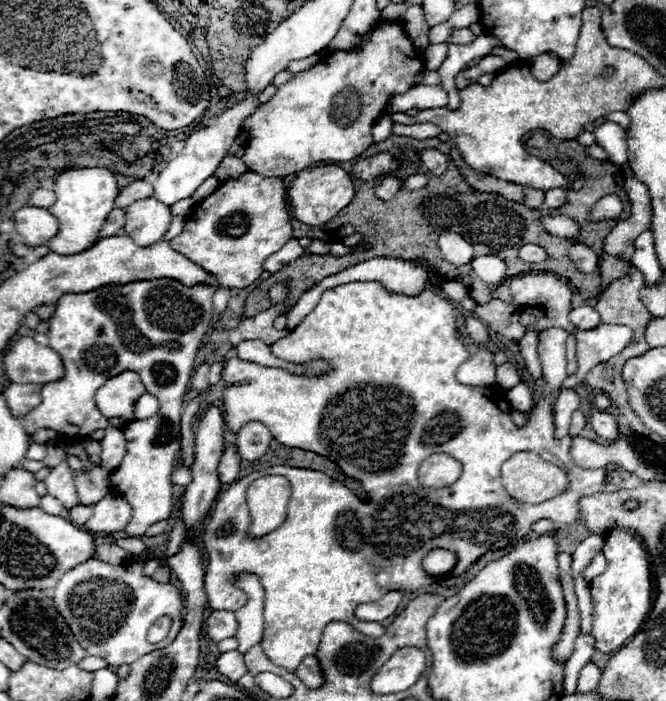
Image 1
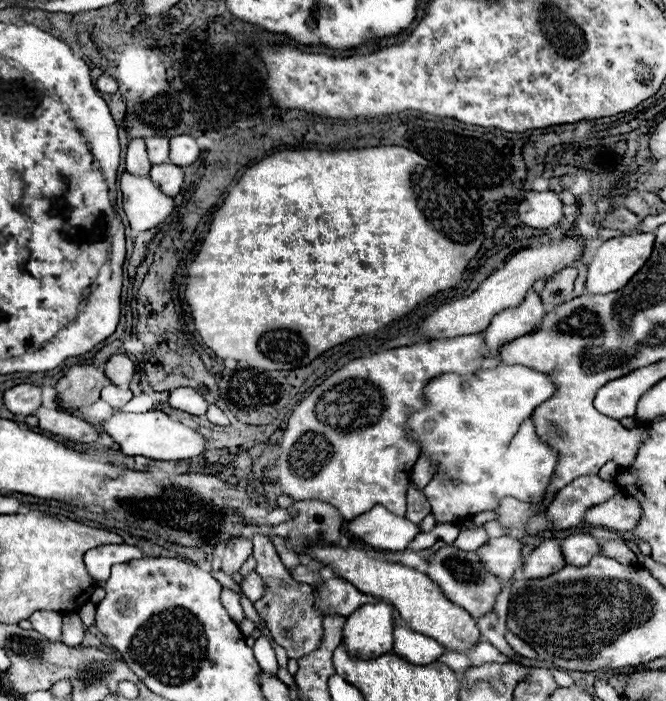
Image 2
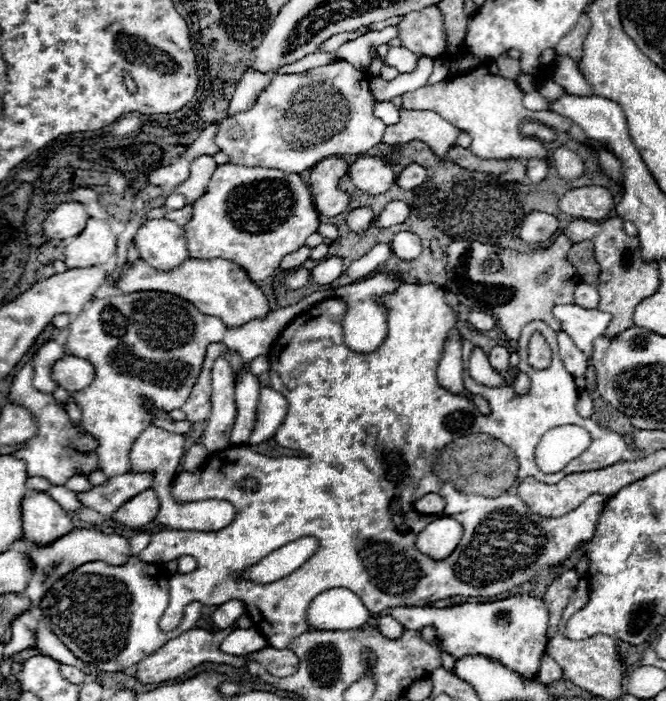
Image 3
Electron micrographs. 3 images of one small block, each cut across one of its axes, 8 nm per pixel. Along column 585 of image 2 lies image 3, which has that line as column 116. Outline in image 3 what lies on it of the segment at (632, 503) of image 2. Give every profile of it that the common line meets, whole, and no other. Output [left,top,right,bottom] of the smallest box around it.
[114,488,160,528]

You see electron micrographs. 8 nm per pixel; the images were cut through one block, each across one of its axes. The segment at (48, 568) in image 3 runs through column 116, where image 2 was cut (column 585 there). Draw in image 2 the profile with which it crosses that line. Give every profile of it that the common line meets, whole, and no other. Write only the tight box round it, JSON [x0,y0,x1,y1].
[562,534,600,566]

